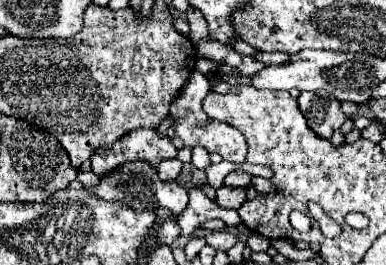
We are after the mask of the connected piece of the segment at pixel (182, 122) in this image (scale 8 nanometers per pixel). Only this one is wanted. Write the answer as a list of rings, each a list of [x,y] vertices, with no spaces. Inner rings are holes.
[[[195,71],[189,79],[189,83],[181,89],[181,93],[173,99],[171,107],[169,107],[169,115],[173,119],[171,129],[175,131],[175,135],[183,141],[183,147],[193,149],[195,145],[205,147],[209,153],[219,153],[225,161],[233,161],[233,163],[243,163],[245,161],[245,153],[247,153],[247,145],[245,145],[245,137],[231,125],[221,123],[217,119],[211,119],[203,109],[201,103],[205,99],[205,95],[209,93],[211,85],[207,81],[205,75],[201,75],[199,71]]]

